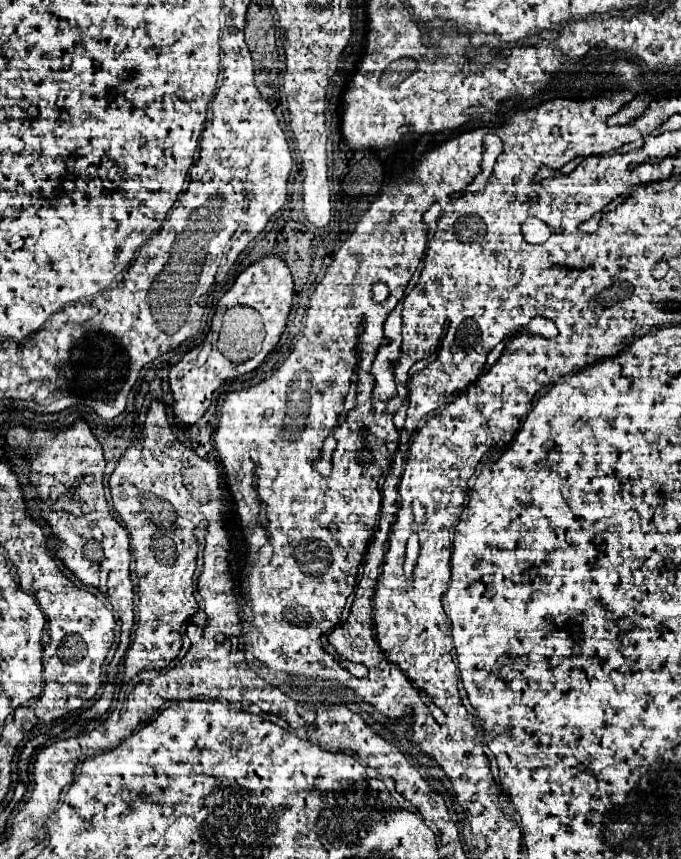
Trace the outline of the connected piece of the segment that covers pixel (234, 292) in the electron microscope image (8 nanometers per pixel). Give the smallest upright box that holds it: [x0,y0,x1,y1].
[218,254,294,350]

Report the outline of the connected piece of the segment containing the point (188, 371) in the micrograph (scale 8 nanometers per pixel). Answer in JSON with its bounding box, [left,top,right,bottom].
[170,332,260,426]

